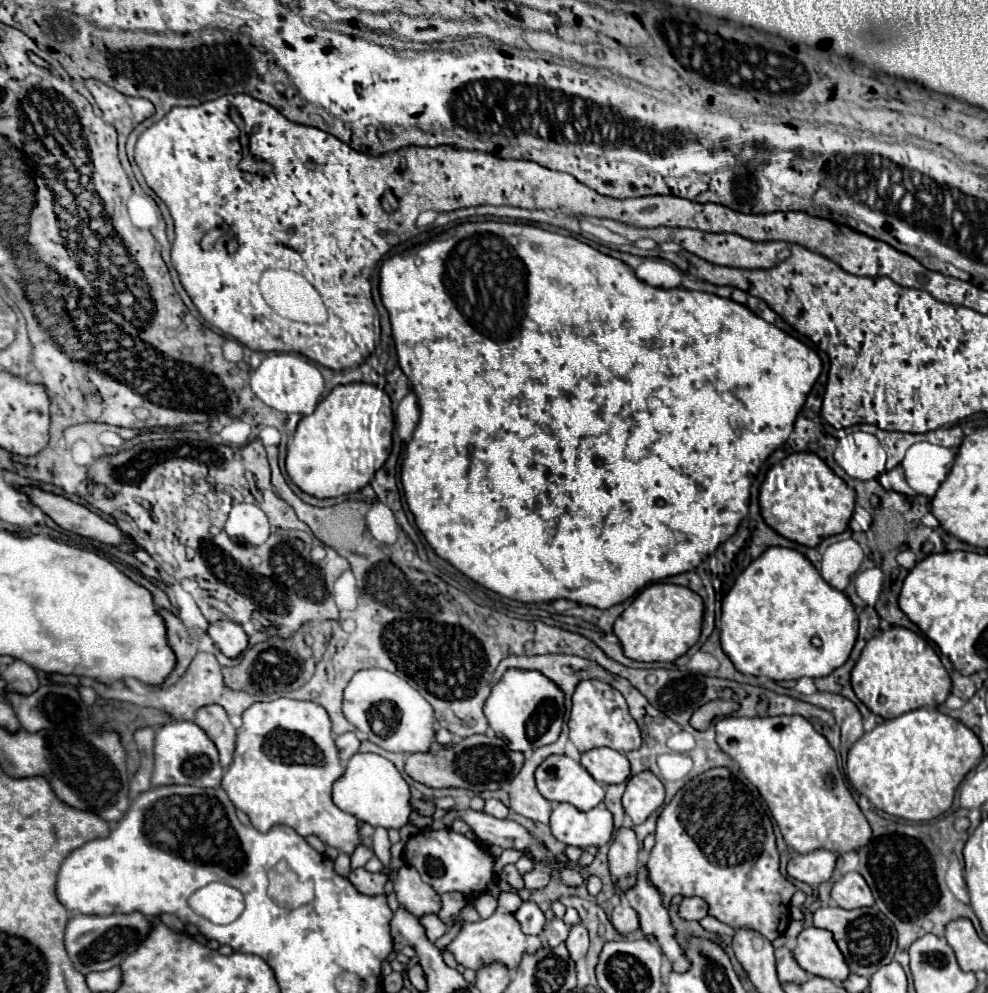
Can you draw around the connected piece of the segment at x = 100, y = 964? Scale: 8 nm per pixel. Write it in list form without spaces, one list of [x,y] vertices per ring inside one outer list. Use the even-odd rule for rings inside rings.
[[[142,912],[108,916],[76,914],[66,928],[66,952],[74,966],[84,974],[94,970],[110,970],[112,966],[118,966],[130,952],[134,952],[150,932],[152,922]]]

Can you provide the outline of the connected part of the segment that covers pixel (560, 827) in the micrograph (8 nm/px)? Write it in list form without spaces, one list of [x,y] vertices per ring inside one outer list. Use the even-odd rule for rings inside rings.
[[[556,802],[550,814],[550,830],[556,840],[578,846],[578,848],[598,848],[610,842],[614,834],[612,814],[606,806],[596,806],[588,812],[582,812],[566,802]]]

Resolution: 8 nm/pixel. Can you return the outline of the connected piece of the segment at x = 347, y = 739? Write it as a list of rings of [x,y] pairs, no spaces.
[[[352,732],[340,734],[338,740],[334,738],[334,742],[338,744],[338,756],[342,762],[346,762],[350,756],[354,756],[358,752],[358,746],[360,746],[360,740]]]

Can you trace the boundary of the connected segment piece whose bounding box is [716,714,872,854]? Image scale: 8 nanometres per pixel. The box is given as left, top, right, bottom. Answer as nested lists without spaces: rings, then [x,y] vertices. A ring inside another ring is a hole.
[[[728,716],[716,722],[716,742],[742,770],[742,774],[758,788],[760,796],[768,804],[778,828],[784,836],[784,842],[796,852],[812,852],[816,848],[826,848],[836,854],[858,850],[872,838],[872,830],[856,800],[852,798],[848,786],[836,764],[836,754],[830,748],[828,740],[814,730],[814,726],[804,716],[754,716],[754,718],[736,718]]]

